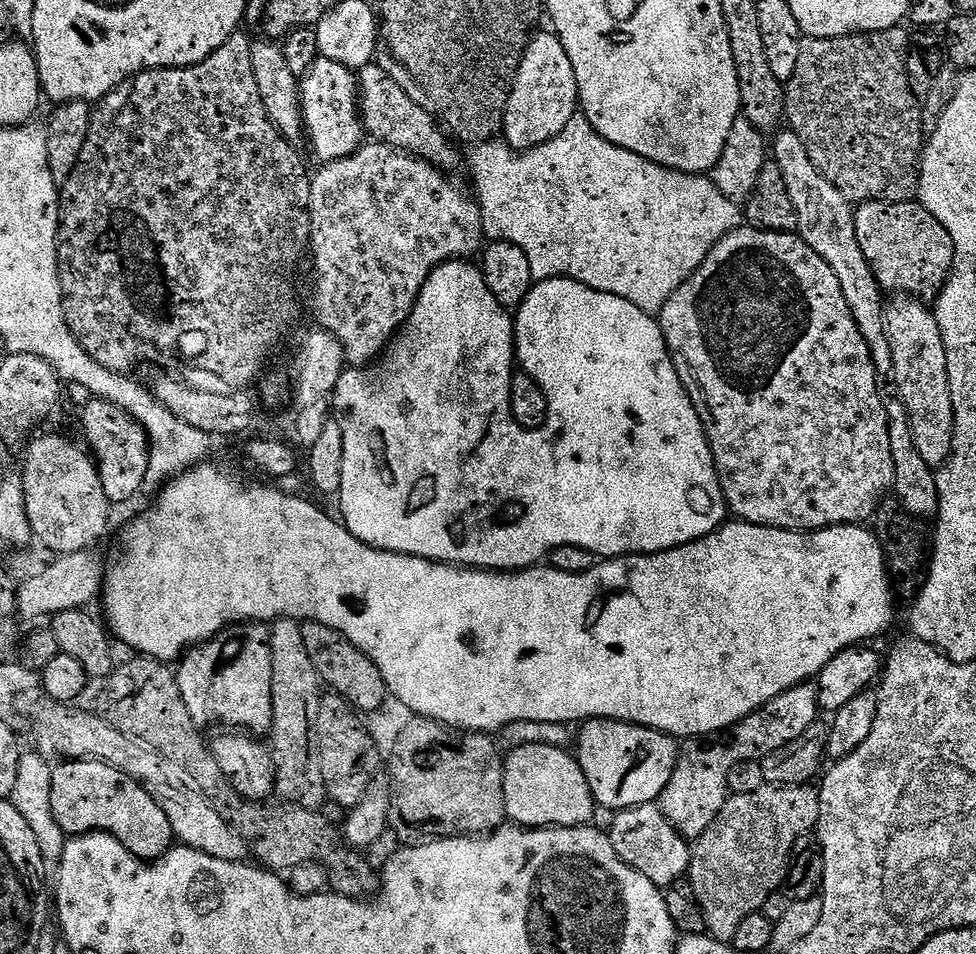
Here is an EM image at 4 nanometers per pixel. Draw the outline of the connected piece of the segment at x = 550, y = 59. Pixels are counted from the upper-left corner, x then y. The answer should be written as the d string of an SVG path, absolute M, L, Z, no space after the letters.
M537 31L529 40L524 57L520 60L517 77L512 82L512 93L509 96L512 111L502 125L502 136L509 148L537 148L550 137L566 130L566 122L570 122L570 118L578 112L580 95L574 66L570 66L570 58L555 31L547 31Z

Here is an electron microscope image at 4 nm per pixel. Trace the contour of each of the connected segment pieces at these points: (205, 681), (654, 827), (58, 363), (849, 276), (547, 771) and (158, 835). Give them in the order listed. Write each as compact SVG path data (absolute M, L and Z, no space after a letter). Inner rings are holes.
M249 622L247 624L237 624L224 629L220 635L213 640L205 640L203 644L198 644L194 648L188 649L179 661L175 669L178 690L182 694L182 702L190 714L190 718L195 722L196 727L201 730L209 730L215 724L225 724L228 730L248 730L251 724L256 724L256 728L264 734L272 731L272 702L271 699L260 700L260 695L265 695L266 688L252 681L252 676L264 676L271 678L274 674L272 659L272 634L269 625L264 622ZM236 707L232 716L227 712L227 708Z
M650 803L638 805L636 808L625 808L617 811L616 816L612 820L612 832L610 831L610 839L612 849L616 852L616 857L623 862L633 872L642 874L650 882L654 882L657 888L668 890L675 880L683 881L688 874L688 868L692 864L692 848L689 841L681 836L680 832L666 817L664 811L661 810L659 803Z
M72 332L64 338L54 338L54 342L50 342L50 346L46 346L46 350L42 350L40 356L43 360L49 360L67 383L69 380L70 383L85 388L90 394L89 397L116 405L128 413L137 424L143 426L144 431L148 433L151 448L148 471L150 482L166 482L207 461L209 433L178 419L173 412L166 410L166 406L162 406L162 402L156 399L151 391L146 392L138 381L128 380L132 378L96 364Z
M791 130L783 131L775 133L777 136L774 162L782 170L784 181L790 190L790 198L794 202L796 213L800 216L802 238L827 262L830 270L834 270L862 338L872 351L877 377L891 377L894 358L888 341L888 325L884 322L886 296L862 254L862 246L858 246L854 210L846 206L846 201L839 190L816 169L802 138L798 138L798 134Z
M526 745L507 753L504 761L504 811L521 828L578 828L591 821L598 805L571 751L554 745Z
M69 759L61 768L52 773L52 816L64 831L65 837L87 836L90 832L107 832L128 852L133 852L142 862L151 862L166 855L173 847L172 823L170 818L158 806L158 802L144 789L137 780L132 780L122 770L104 764L101 760Z

